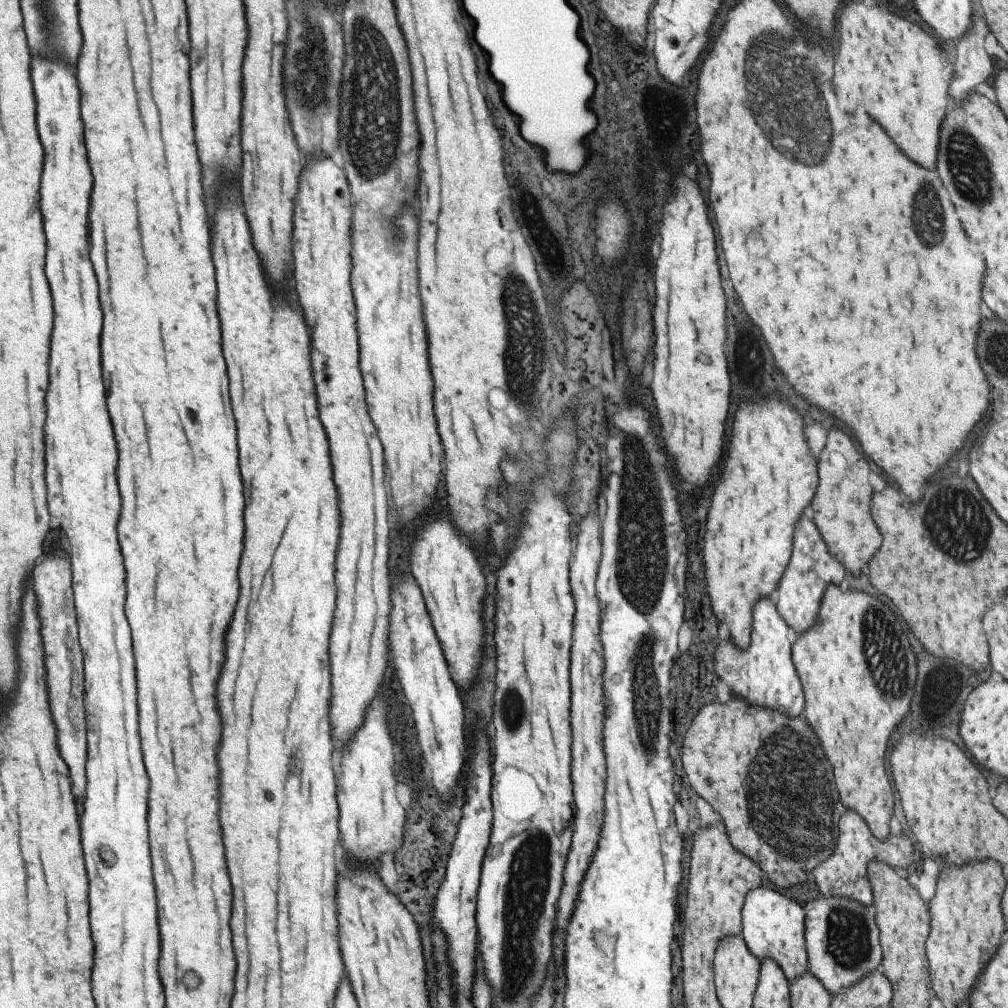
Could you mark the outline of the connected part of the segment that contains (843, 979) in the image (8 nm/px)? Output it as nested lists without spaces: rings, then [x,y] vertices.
[[[817,895],[803,906],[804,941],[808,972],[832,996],[841,988],[857,984],[867,974],[879,970],[882,952],[875,924],[874,906],[861,906],[849,898]]]

